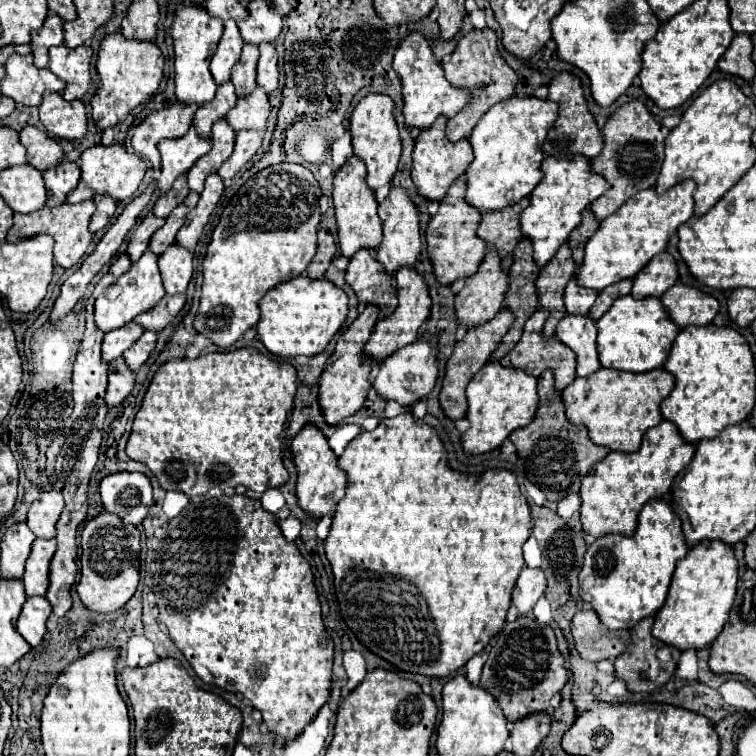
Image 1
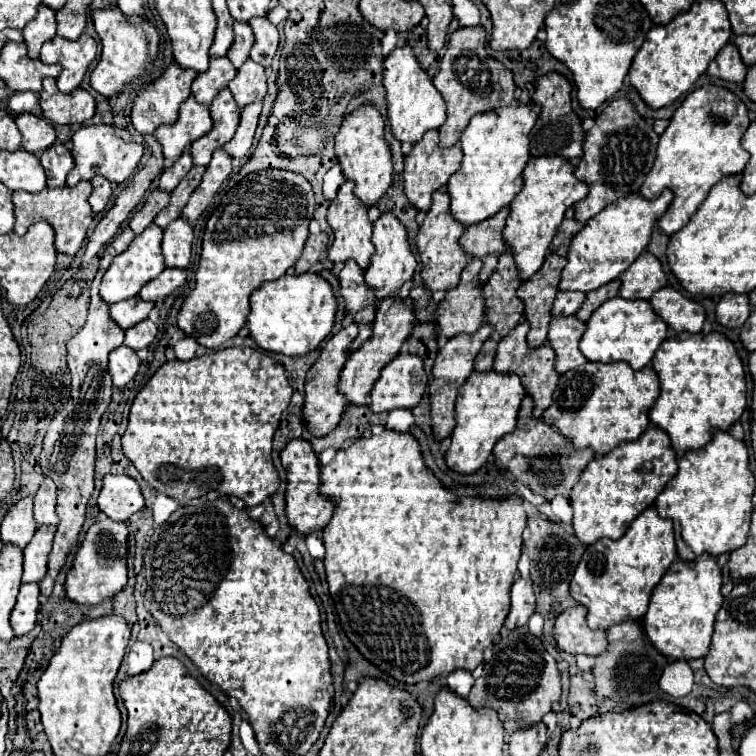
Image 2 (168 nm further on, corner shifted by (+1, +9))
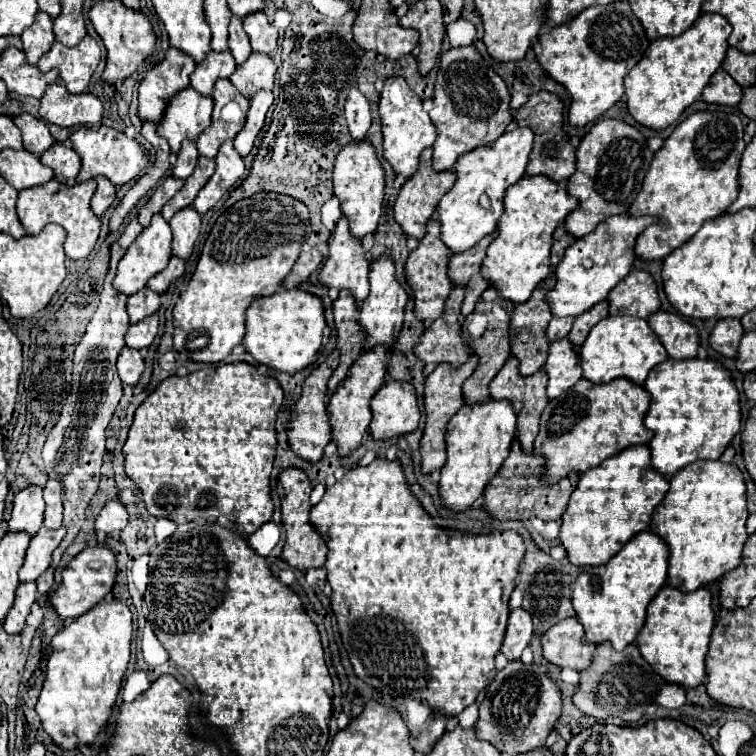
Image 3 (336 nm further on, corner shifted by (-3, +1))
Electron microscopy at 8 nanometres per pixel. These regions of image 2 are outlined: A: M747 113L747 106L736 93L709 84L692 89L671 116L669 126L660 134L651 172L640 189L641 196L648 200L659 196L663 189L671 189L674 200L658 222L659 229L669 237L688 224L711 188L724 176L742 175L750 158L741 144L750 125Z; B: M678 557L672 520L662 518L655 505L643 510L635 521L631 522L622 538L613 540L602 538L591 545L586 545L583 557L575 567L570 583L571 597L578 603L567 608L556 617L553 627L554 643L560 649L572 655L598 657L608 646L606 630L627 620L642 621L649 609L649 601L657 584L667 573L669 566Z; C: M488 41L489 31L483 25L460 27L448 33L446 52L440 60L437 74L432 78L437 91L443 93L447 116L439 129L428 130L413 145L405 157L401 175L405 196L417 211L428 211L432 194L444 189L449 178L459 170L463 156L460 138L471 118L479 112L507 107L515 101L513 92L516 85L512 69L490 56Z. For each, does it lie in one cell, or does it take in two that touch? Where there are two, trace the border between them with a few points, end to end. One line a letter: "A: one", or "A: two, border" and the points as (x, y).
A: one
B: two, border (577, 603), (583, 605), (587, 610), (586, 623), (592, 628), (602, 628), (605, 631)
C: two, border (439, 129), (438, 143), (442, 147), (459, 143)

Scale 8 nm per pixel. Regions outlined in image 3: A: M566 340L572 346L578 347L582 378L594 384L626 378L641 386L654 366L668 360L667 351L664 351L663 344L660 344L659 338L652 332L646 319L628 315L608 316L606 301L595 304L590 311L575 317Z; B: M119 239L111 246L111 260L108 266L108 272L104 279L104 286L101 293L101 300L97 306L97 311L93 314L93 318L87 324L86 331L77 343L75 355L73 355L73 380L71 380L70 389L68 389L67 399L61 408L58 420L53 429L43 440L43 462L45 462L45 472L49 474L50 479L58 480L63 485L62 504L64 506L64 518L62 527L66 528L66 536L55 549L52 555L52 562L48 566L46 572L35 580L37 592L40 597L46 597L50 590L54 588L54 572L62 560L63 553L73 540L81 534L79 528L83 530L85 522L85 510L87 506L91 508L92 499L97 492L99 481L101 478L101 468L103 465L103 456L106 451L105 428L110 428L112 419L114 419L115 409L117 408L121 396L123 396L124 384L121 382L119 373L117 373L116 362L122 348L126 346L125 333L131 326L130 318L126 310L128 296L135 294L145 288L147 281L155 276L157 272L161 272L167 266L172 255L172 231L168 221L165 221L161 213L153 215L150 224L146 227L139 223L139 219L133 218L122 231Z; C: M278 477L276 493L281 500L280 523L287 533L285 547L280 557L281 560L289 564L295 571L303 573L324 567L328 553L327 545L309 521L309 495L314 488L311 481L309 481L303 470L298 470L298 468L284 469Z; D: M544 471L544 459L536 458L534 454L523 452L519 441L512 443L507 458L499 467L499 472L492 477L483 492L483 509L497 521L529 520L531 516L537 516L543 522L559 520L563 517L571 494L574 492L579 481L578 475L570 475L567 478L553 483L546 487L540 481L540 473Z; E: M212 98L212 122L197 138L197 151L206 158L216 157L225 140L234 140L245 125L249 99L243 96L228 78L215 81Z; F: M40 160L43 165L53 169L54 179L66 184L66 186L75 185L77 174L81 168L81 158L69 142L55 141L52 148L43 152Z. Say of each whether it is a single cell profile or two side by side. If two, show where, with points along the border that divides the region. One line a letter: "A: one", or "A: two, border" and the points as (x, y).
A: two, border (607, 315), (588, 332), (586, 338), (578, 347)
B: two, border (144, 227), (124, 251), (117, 263), (116, 272), (112, 280), (112, 285), (127, 296)
C: one
D: one
E: one
F: one

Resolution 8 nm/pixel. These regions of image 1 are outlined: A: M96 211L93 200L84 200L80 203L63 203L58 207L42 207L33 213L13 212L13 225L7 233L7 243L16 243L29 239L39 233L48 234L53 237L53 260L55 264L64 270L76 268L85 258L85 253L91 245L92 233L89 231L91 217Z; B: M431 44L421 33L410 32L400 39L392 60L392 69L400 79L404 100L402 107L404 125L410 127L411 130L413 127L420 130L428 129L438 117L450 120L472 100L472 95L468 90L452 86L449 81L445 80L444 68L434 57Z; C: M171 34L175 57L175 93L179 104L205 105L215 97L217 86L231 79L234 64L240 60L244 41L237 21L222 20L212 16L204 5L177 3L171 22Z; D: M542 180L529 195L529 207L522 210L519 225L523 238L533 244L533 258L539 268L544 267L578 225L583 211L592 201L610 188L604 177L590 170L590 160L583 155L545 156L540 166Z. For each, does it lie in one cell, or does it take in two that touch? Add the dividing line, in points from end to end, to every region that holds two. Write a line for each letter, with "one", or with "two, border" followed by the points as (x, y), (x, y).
A: one
B: one
C: two, border (223, 22), (221, 37), (208, 62), (211, 77), (217, 85)
D: one

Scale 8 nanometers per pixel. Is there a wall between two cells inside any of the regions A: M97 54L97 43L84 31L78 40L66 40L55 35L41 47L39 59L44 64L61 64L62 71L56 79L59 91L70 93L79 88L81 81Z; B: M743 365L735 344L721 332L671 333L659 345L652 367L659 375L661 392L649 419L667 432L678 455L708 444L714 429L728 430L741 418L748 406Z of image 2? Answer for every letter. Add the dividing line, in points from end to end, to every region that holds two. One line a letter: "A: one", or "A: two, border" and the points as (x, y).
A: one
B: one

